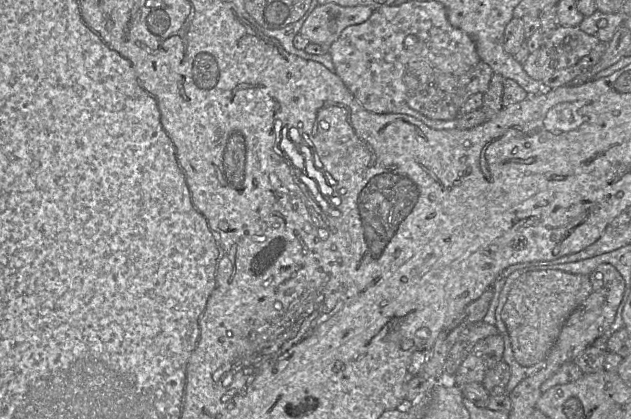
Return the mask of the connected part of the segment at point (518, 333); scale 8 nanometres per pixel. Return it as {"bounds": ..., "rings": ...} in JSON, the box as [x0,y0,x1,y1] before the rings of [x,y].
{"bounds":[499,268,592,367],"rings":[[[524,268],[511,273],[500,293],[499,309],[515,360],[524,367],[544,362],[567,318],[591,292],[592,285],[587,275],[551,268]]]}

